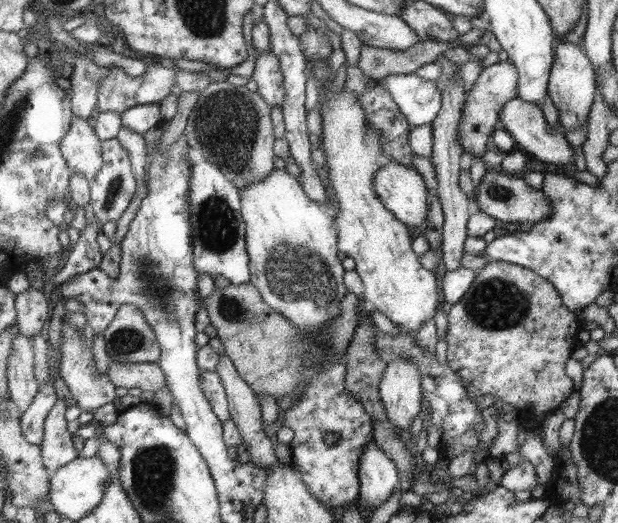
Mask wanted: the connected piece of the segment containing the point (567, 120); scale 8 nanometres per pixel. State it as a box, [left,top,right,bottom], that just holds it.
[549,38,595,132]

